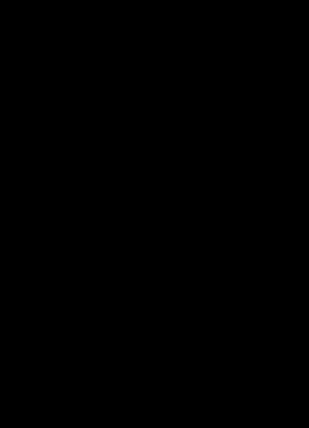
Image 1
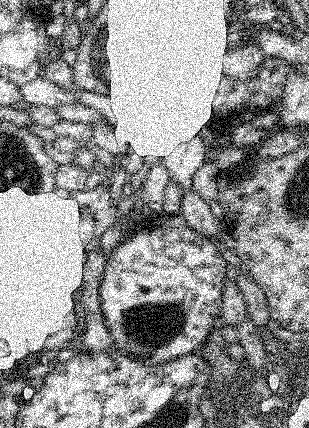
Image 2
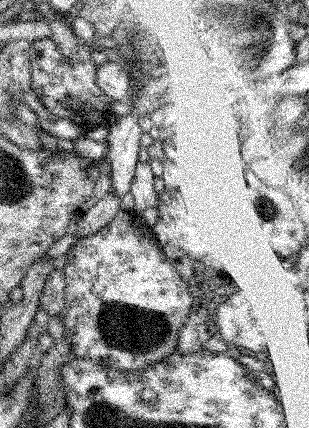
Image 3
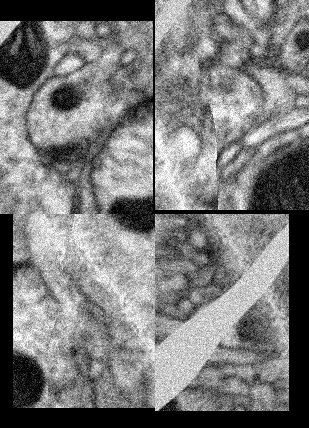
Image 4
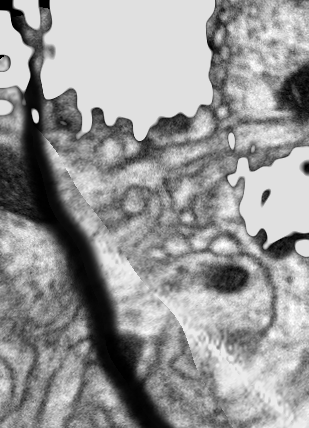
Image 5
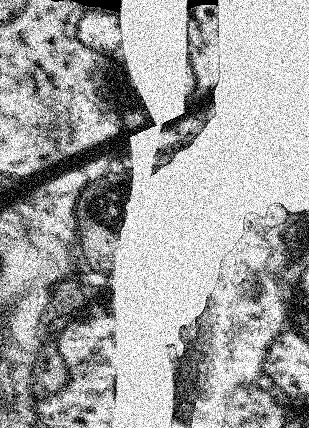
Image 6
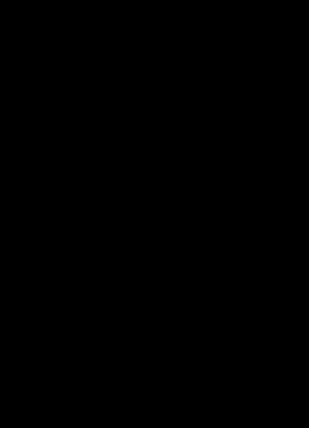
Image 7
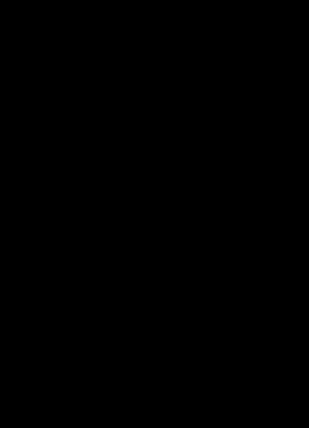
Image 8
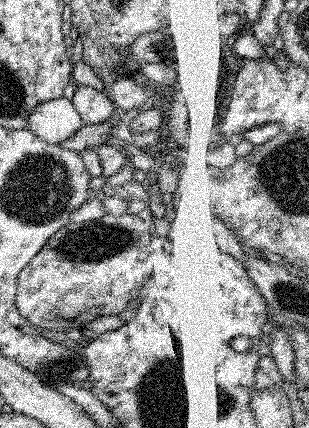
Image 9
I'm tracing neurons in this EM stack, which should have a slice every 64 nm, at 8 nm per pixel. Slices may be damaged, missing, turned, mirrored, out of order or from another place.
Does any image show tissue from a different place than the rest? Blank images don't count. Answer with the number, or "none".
6

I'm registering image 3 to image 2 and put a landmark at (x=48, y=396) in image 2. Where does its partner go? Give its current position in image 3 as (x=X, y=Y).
(x=256, y=390)

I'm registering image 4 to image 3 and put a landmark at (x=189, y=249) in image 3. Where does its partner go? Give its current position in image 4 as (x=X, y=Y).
(x=89, y=121)

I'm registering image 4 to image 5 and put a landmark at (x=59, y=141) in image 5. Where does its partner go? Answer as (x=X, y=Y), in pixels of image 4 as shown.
(x=218, y=78)

